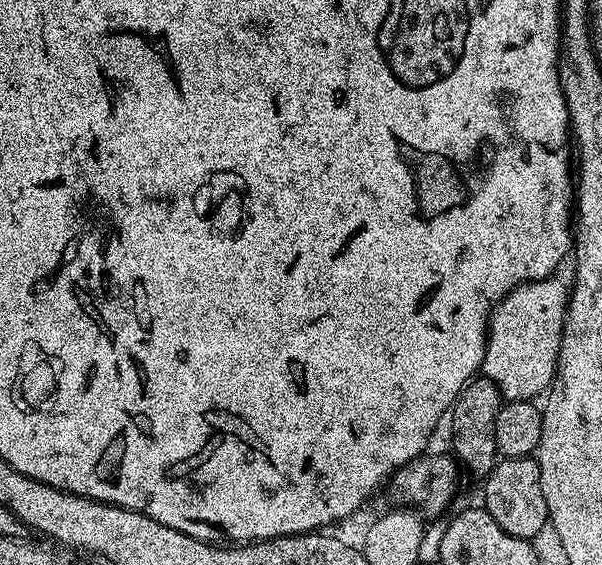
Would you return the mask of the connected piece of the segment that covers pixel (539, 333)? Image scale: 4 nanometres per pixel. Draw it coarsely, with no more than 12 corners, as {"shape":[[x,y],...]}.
{"shape":[[554,275],[493,310],[480,372],[505,401],[552,386],[570,296]]}

